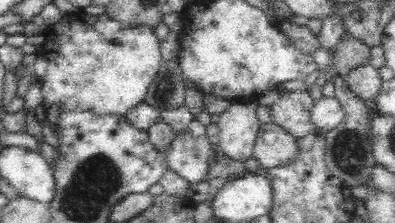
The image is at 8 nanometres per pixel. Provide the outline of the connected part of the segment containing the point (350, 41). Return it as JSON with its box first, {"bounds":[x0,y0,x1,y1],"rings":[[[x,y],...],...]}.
{"bounds":[333,32,371,77],"rings":[[[345,32],[334,53],[333,62],[336,74],[345,77],[355,67],[369,63],[370,51],[371,47]]]}

